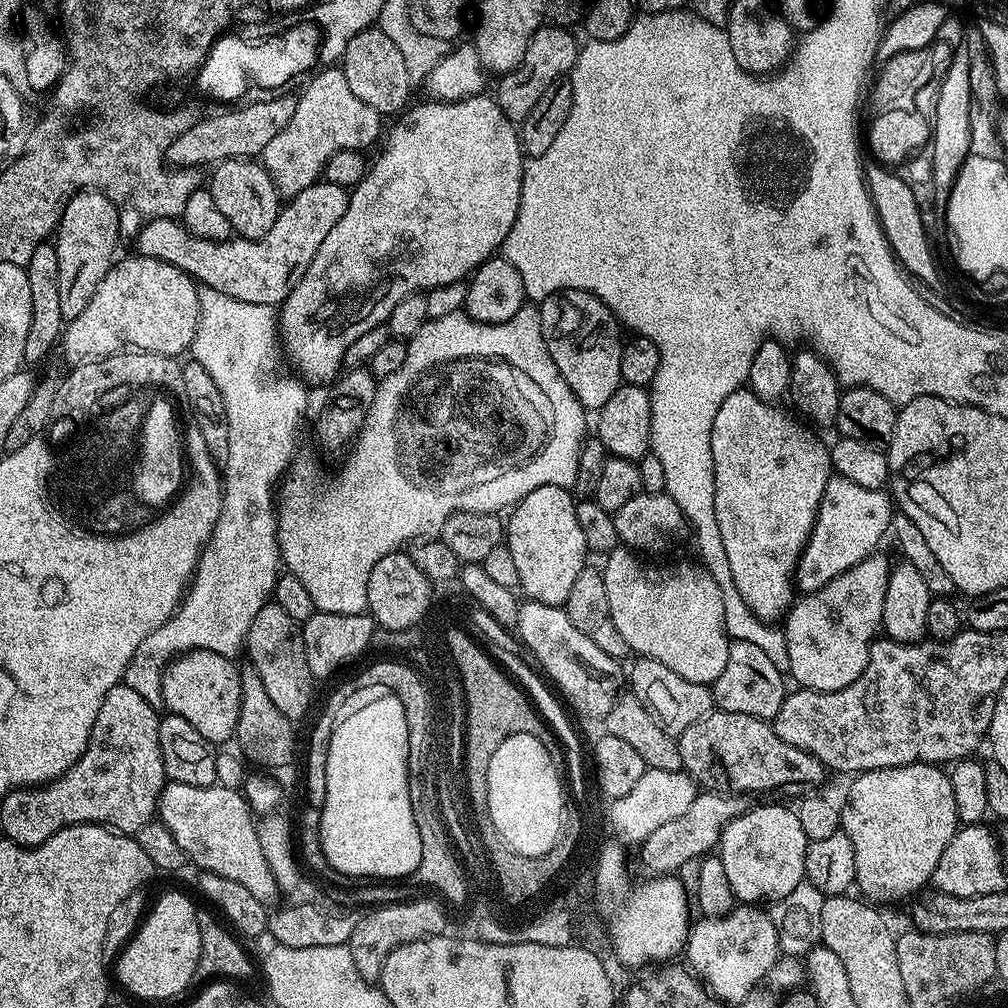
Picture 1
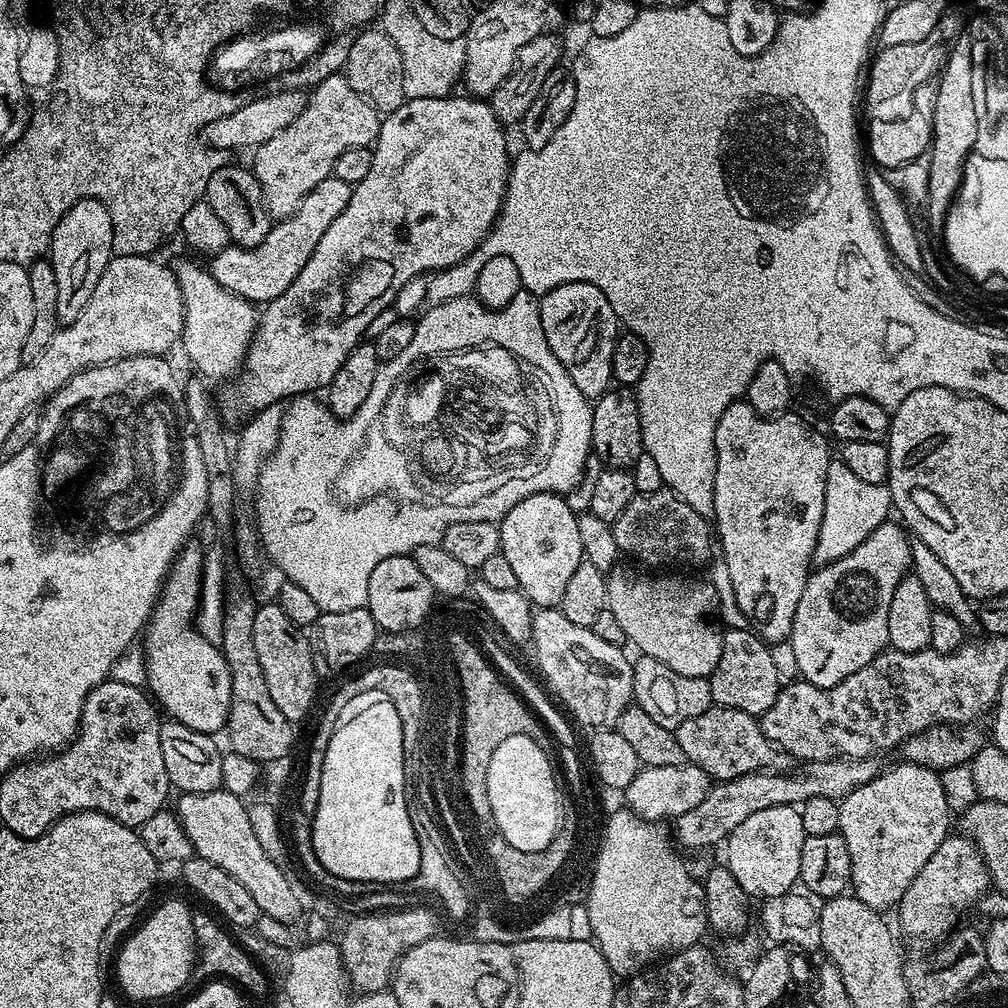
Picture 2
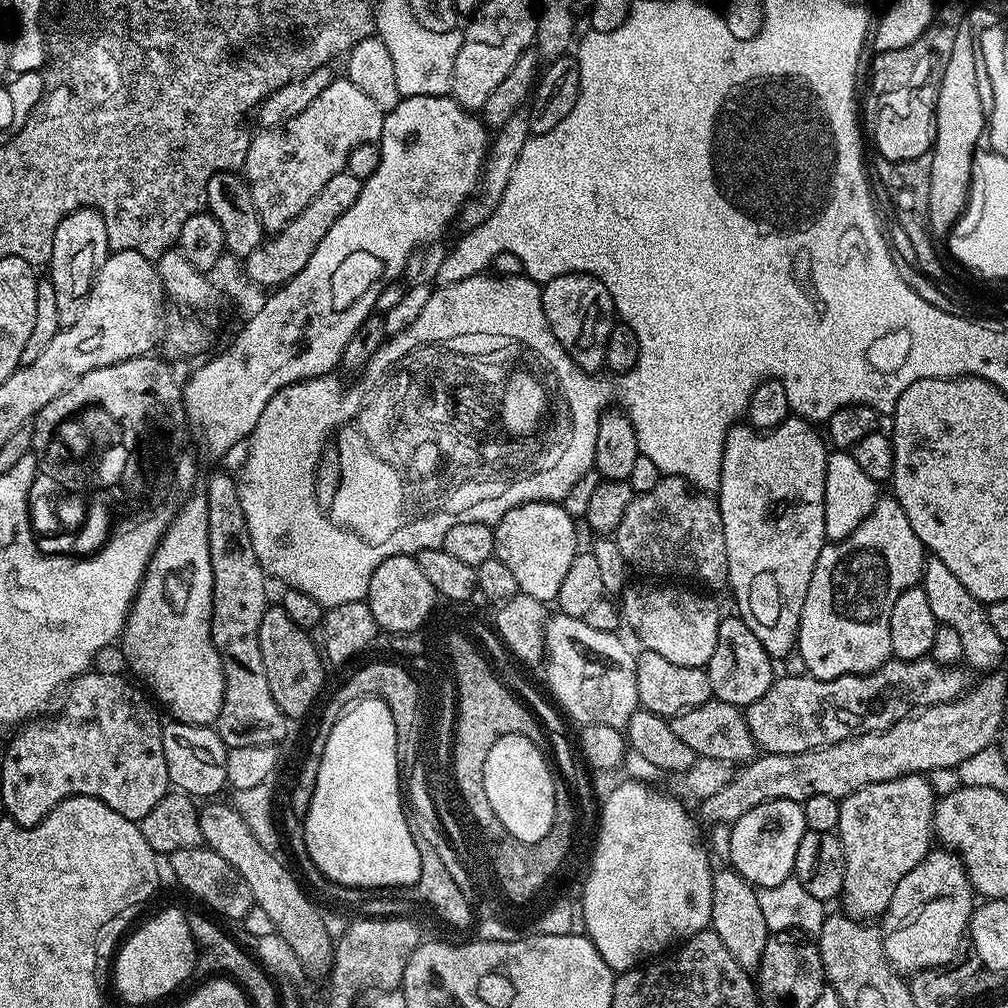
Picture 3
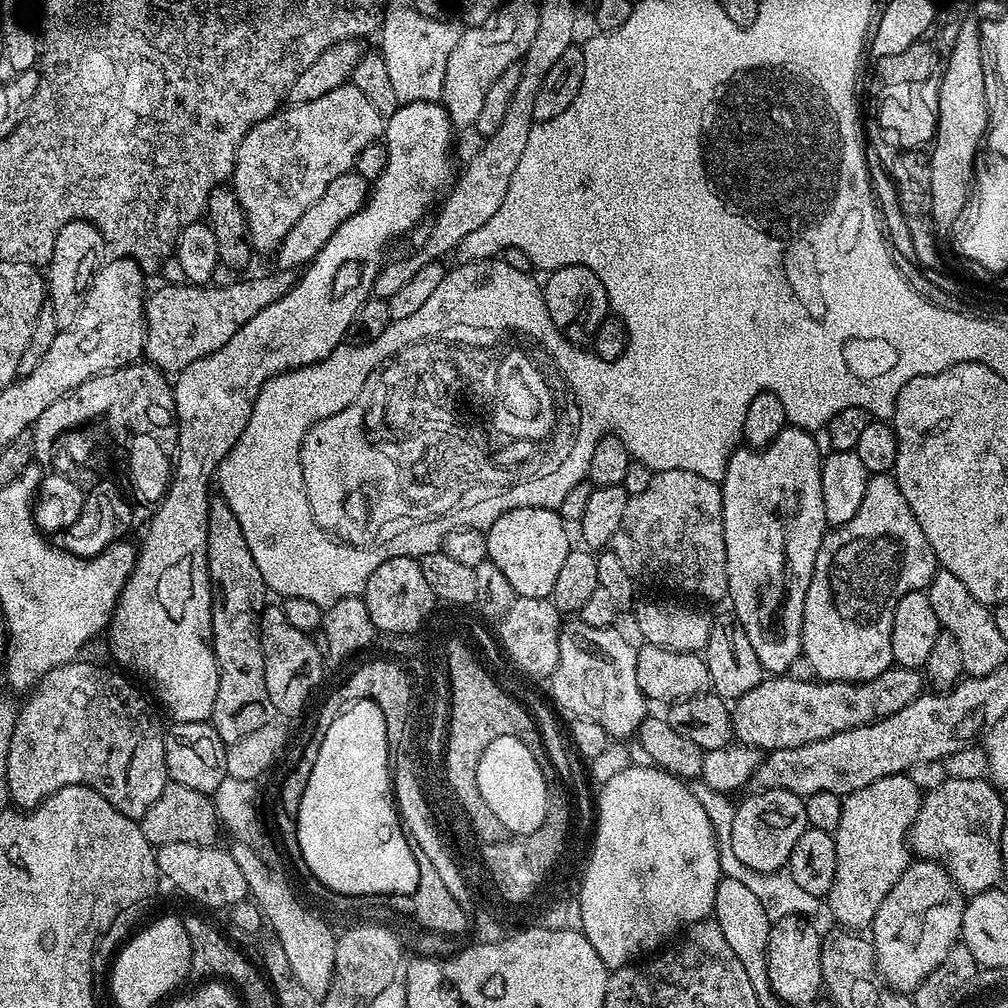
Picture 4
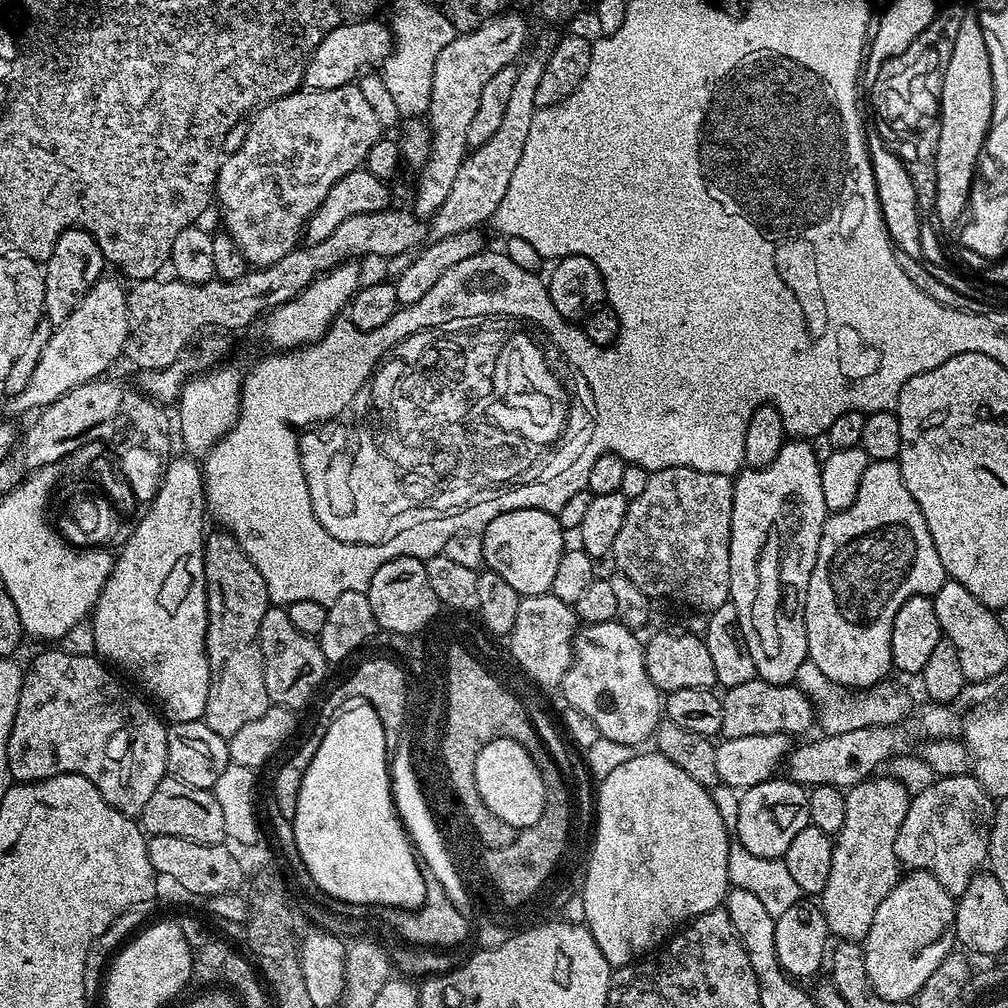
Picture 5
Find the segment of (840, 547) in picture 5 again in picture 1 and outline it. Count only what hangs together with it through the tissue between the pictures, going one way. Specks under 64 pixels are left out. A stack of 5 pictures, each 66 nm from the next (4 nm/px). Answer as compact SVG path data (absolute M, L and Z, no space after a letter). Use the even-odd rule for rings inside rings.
M880 555L866 557L850 570L826 582L817 592L801 595L789 607L782 631L786 638L786 650L790 654L788 672L791 679L793 676L797 680L795 683L799 687L809 688L815 692L842 690L850 686L850 682L854 682L854 678L858 678L862 670L866 670L870 646L882 628L882 606L886 603L886 582L890 571L890 560Z

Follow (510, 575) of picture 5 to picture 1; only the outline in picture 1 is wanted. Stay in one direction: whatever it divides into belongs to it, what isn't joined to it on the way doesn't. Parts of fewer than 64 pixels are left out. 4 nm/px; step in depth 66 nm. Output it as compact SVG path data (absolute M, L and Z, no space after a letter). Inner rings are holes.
M538 486L538 490L530 490L511 509L512 517L506 520L506 547L518 569L519 591L525 592L527 599L555 608L563 606L578 574L586 567L584 559L590 556L590 551L575 517L576 503L569 489Z

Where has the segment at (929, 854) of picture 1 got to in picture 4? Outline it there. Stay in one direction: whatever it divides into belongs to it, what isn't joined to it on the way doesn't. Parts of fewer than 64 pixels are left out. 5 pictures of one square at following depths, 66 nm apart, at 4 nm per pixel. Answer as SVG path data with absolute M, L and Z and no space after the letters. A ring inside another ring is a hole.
M907 774L878 778L862 790L843 797L842 822L835 830L838 850L838 874L826 897L826 908L832 911L844 930L869 927L882 906L882 898L894 890L894 882L902 878L910 863L909 832L919 812L922 790Z

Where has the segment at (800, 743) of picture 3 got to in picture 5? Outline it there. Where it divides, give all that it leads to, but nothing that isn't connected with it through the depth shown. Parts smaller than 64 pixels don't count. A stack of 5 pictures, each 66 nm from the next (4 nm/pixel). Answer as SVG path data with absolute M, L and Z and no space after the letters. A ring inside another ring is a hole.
M762 679L742 682L742 686L734 686L723 693L720 701L722 706L721 733L727 738L750 738L754 734L784 733L789 738L795 738L799 732L808 732L814 728L814 707L805 693L795 683L771 684Z

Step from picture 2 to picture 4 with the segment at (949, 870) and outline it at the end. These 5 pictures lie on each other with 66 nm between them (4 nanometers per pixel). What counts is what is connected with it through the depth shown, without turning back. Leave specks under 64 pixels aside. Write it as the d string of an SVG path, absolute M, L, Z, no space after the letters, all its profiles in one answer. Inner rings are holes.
M919 858L909 863L902 878L894 882L894 890L882 898L882 906L878 906L878 914L874 914L870 925L872 949L876 951L876 971L891 988L905 994L915 993L916 987L944 961L946 954L950 954L950 950L960 940L965 903L964 893L942 865Z

